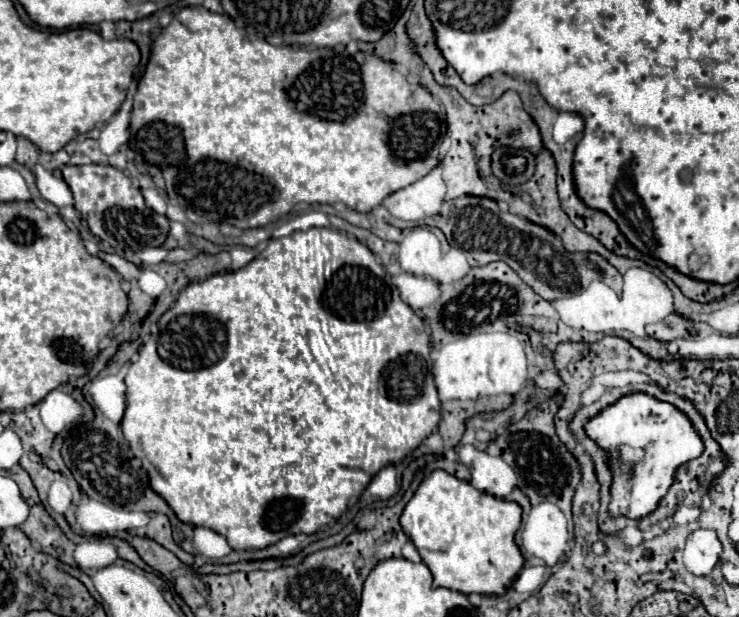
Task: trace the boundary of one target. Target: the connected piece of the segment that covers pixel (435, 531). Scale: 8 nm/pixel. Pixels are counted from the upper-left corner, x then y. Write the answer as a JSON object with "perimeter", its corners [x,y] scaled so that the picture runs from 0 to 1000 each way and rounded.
{"perimeter":[[[601,762],[582,765],[549,817],[541,853],[547,856],[547,865],[555,869],[558,882],[568,895],[571,911],[582,921],[587,950],[598,950],[606,956],[617,956],[625,963],[682,963],[687,947],[698,937],[704,921],[709,917],[709,904],[696,878],[696,865],[704,856],[706,827],[698,814],[687,814],[671,804],[660,804],[644,791],[639,791],[633,781],[620,778],[609,771]]]}

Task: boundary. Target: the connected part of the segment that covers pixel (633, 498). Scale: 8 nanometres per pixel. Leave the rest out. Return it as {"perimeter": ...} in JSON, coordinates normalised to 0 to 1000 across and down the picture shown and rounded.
{"perimeter":[[[871,635],[836,645],[831,655],[801,674],[790,687],[790,697],[823,739],[823,755],[828,762],[823,830],[855,843],[882,833],[909,788],[917,759],[953,733],[953,716],[931,674],[915,658],[893,652]]]}

